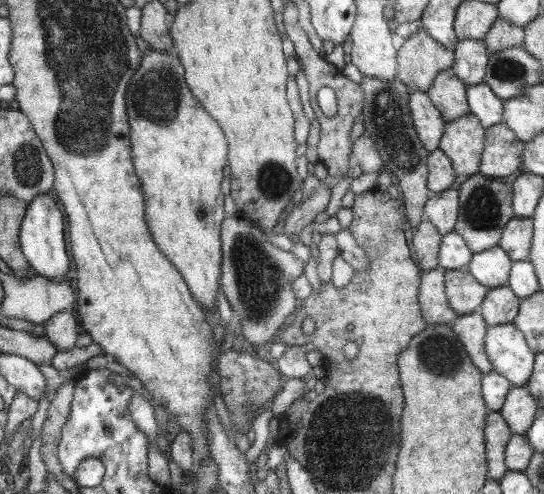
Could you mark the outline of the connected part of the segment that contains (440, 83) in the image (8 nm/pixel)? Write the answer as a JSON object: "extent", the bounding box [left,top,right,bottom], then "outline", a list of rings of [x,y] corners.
{"extent":[427,68,471,122],"outline":[[[451,68],[443,70],[435,78],[434,84],[427,90],[431,101],[442,112],[446,122],[452,122],[468,114],[471,107],[467,103],[468,85]]]}

